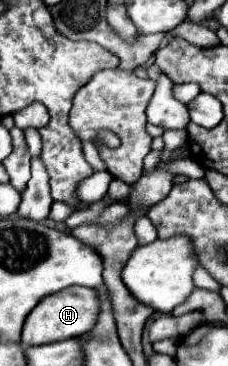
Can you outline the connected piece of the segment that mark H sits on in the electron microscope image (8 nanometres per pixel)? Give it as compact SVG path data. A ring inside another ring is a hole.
M89 287L63 289L55 295L49 295L47 299L43 299L43 303L39 303L39 307L35 307L29 313L29 317L23 325L21 341L25 345L47 345L47 343L55 343L55 341L85 335L87 331L91 331L95 327L95 321L97 321L99 313L101 313L99 291L89 289Z

